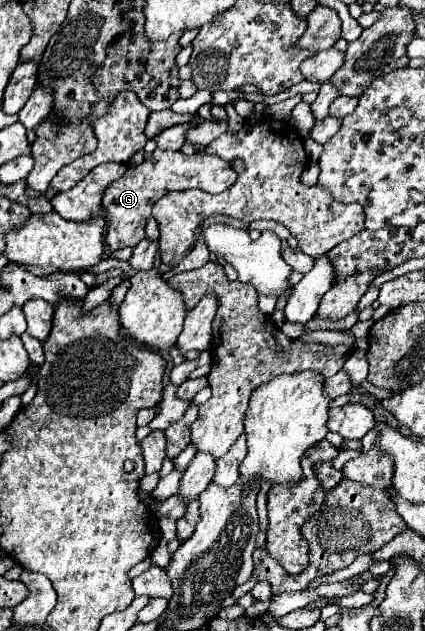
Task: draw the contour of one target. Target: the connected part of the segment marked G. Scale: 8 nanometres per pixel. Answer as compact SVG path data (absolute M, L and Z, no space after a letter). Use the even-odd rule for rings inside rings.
M154 150L154 156L142 162L136 168L128 168L116 182L108 186L104 192L104 208L108 210L108 226L106 226L106 244L110 250L118 250L124 246L136 246L144 238L144 222L152 214L154 202L158 202L166 192L172 190L188 190L200 188L210 194L220 194L222 190L230 188L236 182L236 170L230 162L222 160L216 154L192 154L186 156L184 152L172 150Z

